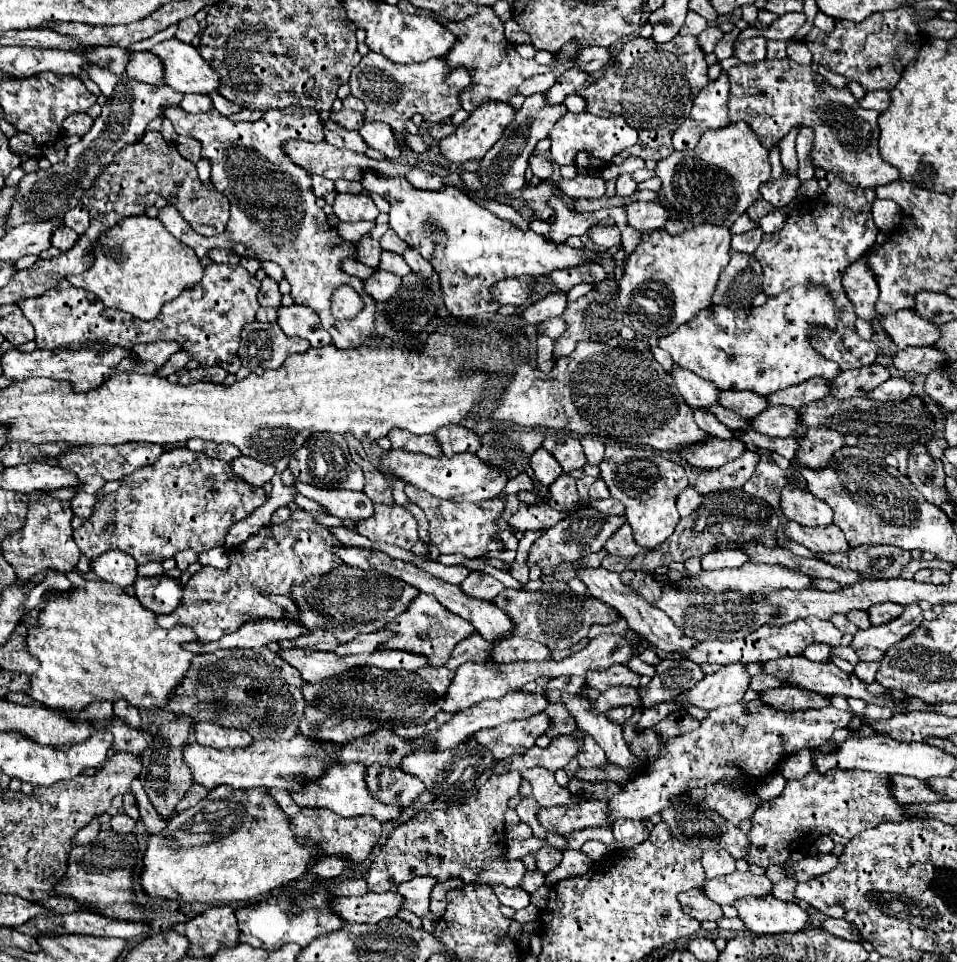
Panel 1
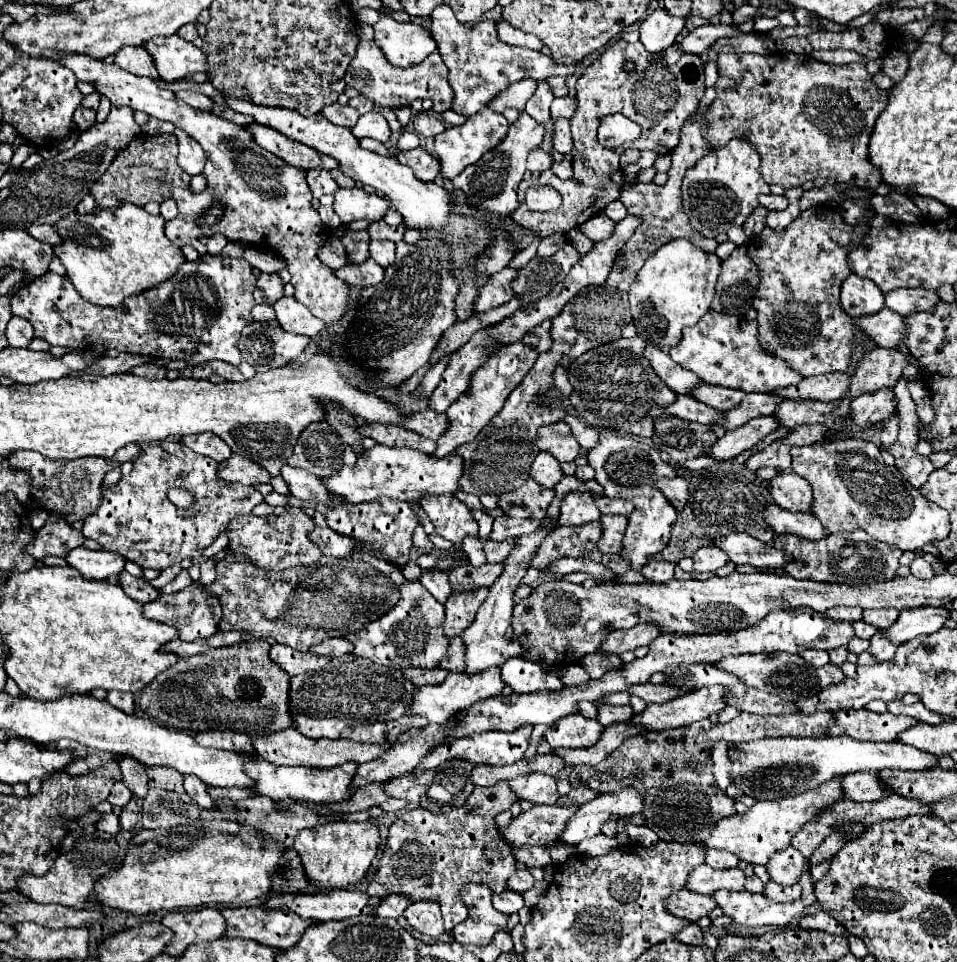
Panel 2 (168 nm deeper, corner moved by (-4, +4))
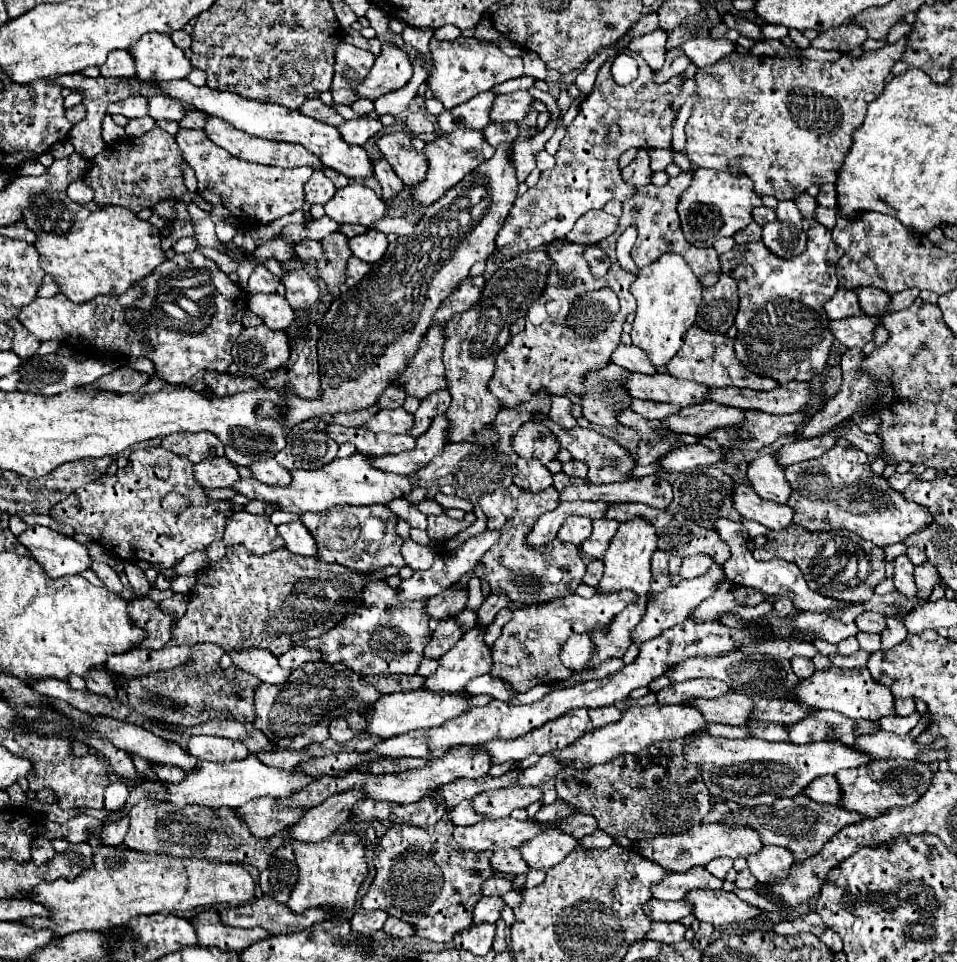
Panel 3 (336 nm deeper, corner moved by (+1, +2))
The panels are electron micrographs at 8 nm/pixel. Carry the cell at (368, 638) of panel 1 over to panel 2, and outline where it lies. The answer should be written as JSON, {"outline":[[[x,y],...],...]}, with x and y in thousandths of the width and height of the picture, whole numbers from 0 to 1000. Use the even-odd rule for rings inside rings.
{"outline":[[[344,663],[338,665],[335,669],[325,672],[323,678],[333,682],[344,682],[344,684],[354,684],[358,680],[367,680],[367,667],[363,667],[361,663]]]}

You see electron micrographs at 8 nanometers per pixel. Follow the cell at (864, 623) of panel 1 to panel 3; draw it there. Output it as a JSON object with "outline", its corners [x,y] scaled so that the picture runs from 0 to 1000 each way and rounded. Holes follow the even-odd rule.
{"outline":[[[750,541],[748,549],[746,549],[754,561],[759,561],[763,565],[765,578],[754,586],[759,601],[773,607],[773,609],[782,609],[782,611],[792,611],[792,615],[800,615],[800,617],[809,617],[809,620],[821,620],[828,624],[830,632],[834,632],[836,636],[844,634],[844,636],[867,636],[871,632],[886,632],[888,626],[882,624],[874,624],[874,622],[865,622],[859,620],[851,613],[846,613],[842,609],[842,603],[838,599],[838,595],[834,593],[832,586],[821,584],[821,582],[803,582],[803,584],[792,584],[786,580],[786,574],[782,572],[782,553],[775,547],[775,543],[765,543],[765,541]]]}

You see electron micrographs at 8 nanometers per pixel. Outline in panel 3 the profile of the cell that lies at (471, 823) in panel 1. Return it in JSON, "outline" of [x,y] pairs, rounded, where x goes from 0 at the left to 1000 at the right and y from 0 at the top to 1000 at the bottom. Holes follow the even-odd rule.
{"outline":[[[470,840],[462,848],[462,852],[456,859],[449,861],[437,861],[428,857],[412,857],[405,861],[405,865],[393,875],[391,881],[391,900],[393,900],[393,913],[387,919],[387,925],[378,933],[380,946],[401,946],[408,952],[420,954],[435,963],[435,971],[454,979],[470,979],[476,969],[489,965],[493,960],[493,946],[497,938],[504,933],[504,919],[516,911],[516,904],[512,902],[512,890],[514,886],[487,886],[470,881],[470,869],[476,861],[470,854]]]}

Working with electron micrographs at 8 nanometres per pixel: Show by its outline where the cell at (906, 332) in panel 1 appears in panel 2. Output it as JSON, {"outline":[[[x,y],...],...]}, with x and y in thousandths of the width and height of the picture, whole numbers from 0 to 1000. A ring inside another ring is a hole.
{"outline":[[[927,320],[918,322],[916,326],[891,331],[891,339],[921,362],[933,362],[937,356],[944,356],[944,328],[931,326]]]}

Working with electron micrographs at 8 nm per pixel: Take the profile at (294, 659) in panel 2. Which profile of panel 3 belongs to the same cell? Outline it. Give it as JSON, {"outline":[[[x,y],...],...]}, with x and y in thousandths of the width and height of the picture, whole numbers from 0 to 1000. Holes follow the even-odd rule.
{"outline":[[[272,674],[242,678],[242,688],[245,688],[245,692],[253,694],[255,699],[270,703],[278,711],[286,711],[282,707],[290,707],[288,711],[295,711],[305,701],[305,699],[299,699],[299,694],[295,694],[290,690],[290,684],[284,678],[272,676]]]}

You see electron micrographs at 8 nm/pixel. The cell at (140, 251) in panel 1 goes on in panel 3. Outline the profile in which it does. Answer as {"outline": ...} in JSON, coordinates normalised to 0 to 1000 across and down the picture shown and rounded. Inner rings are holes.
{"outline":[[[50,200],[44,202],[38,212],[25,220],[25,231],[40,243],[36,256],[42,262],[42,277],[46,279],[46,283],[54,285],[61,291],[63,304],[77,316],[88,316],[98,308],[125,308],[136,299],[136,295],[157,287],[157,283],[161,283],[161,279],[165,279],[173,270],[171,260],[167,258],[167,239],[153,229],[146,229],[140,220],[127,214],[104,216],[98,210],[84,214],[69,202]]]}

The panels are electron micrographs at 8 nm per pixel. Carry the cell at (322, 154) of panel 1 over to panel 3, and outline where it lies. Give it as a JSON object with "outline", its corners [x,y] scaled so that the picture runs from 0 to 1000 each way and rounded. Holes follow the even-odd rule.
{"outline":[[[217,123],[215,125],[215,131],[213,131],[213,137],[217,139],[217,143],[236,154],[242,162],[249,162],[249,164],[255,164],[255,166],[261,166],[261,168],[270,168],[270,170],[282,170],[282,173],[293,173],[293,175],[311,175],[311,173],[324,173],[326,177],[336,177],[336,168],[320,158],[320,154],[316,154],[313,150],[286,150],[284,146],[274,146],[270,141],[257,141],[253,137],[249,137],[247,133],[240,133],[236,129],[236,125],[228,125],[228,123]]]}

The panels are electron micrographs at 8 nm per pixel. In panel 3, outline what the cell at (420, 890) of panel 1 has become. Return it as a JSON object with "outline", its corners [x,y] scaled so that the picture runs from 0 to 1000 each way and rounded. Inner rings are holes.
{"outline":[[[374,946],[368,956],[366,956],[366,963],[370,969],[376,969],[376,971],[391,971],[393,967],[397,967],[401,963],[401,958],[405,956],[403,948],[382,948],[382,946]]]}

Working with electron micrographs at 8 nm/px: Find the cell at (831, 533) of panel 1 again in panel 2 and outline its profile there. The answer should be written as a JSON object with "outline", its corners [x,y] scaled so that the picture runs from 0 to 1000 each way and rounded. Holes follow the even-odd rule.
{"outline":[[[804,522],[797,528],[797,541],[812,553],[812,555],[831,555],[843,561],[856,561],[864,557],[866,553],[860,551],[858,543],[850,534],[839,534],[839,532],[824,532],[814,528],[812,524]]]}

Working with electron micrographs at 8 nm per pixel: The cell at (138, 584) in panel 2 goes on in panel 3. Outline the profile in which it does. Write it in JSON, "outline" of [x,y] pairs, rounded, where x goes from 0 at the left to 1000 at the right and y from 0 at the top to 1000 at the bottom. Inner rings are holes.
{"outline":[[[96,584],[96,593],[102,597],[102,601],[109,605],[111,611],[115,611],[115,615],[119,617],[125,617],[132,613],[132,609],[125,605],[125,599],[113,588],[113,586],[102,586],[102,584]]]}

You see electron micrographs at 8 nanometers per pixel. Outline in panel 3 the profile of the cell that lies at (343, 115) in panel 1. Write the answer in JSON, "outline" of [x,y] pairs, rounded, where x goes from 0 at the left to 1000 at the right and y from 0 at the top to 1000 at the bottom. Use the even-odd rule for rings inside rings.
{"outline":[[[322,104],[322,106],[318,106],[318,110],[316,110],[313,114],[316,114],[320,121],[324,121],[324,123],[328,123],[328,125],[332,125],[332,127],[341,127],[341,129],[345,129],[345,131],[355,131],[355,129],[362,127],[349,112],[336,108],[334,104]]]}

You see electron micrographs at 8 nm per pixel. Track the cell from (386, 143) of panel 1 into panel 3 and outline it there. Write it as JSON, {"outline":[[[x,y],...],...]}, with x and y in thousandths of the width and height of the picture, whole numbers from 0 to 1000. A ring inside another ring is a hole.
{"outline":[[[370,123],[370,125],[364,125],[362,129],[353,131],[357,143],[364,148],[364,150],[374,150],[374,152],[380,152],[389,141],[393,141],[397,135],[399,135],[399,127],[393,125],[393,123]]]}

